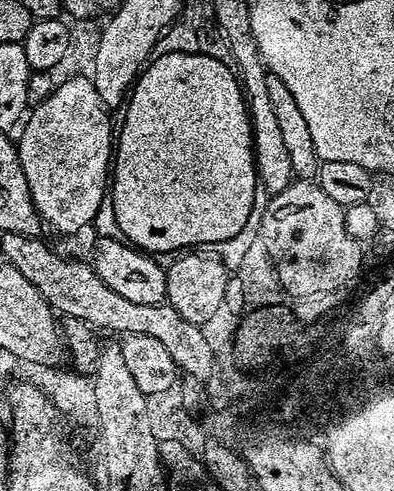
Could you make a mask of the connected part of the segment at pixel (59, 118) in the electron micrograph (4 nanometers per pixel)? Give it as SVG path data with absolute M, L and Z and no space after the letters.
M68 77L72 78L66 79L49 98L31 107L23 123L24 131L18 137L20 163L22 172L26 172L32 203L47 225L49 222L64 234L72 234L83 226L88 228L93 225L99 204L110 186L110 163L114 158L114 122L112 126L109 108L99 98L91 77Z

